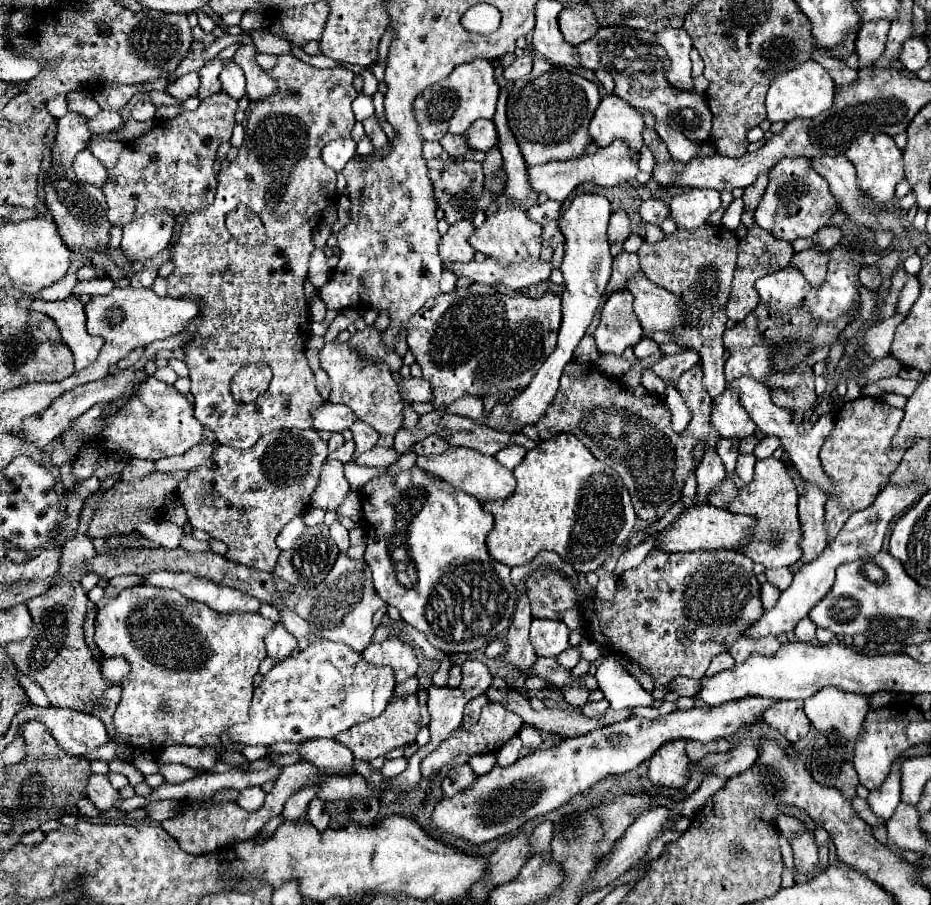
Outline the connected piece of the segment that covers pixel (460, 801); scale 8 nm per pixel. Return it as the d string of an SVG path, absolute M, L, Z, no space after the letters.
M746 697L734 703L722 703L716 707L694 707L688 711L672 711L654 721L644 717L628 717L614 725L594 729L586 735L568 737L560 745L548 749L536 749L534 753L520 757L508 767L496 765L490 773L476 777L476 781L452 799L444 799L436 805L432 819L442 831L450 831L466 841L480 845L506 833L518 831L528 819L548 815L550 811L568 803L574 795L586 791L596 781L610 773L622 775L646 759L670 739L696 739L710 743L716 739L728 739L740 727L754 723L776 699Z

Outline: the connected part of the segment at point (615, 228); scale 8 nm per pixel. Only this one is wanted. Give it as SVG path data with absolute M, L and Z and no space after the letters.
M614 211L608 223L608 239L610 243L624 243L630 235L630 219L624 211Z

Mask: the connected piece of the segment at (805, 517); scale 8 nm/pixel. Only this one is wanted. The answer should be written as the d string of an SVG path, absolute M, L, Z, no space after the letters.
M808 483L808 487L804 489L798 501L798 519L802 529L802 541L800 541L802 557L798 563L790 567L792 573L796 573L802 565L814 561L828 545L826 527L824 527L824 503L826 503L824 491Z

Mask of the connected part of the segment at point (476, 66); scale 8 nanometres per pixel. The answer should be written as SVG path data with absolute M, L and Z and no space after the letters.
M472 59L458 65L446 79L424 89L414 101L416 121L420 125L420 135L426 141L440 141L442 135L454 133L462 135L476 119L492 119L496 111L500 87L494 79L494 67L486 59Z

